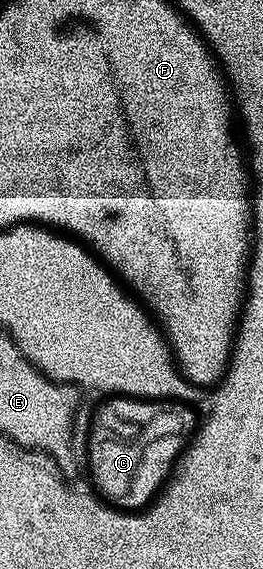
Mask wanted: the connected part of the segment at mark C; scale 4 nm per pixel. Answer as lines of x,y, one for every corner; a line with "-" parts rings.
95,385
89,386
87,393
74,423
74,454
81,480
86,480
85,488
112,511
120,515
146,516
152,507
160,504
171,486
175,486
185,452
189,452
204,432
207,420
188,399
158,400
144,392
127,393
123,388
97,389

